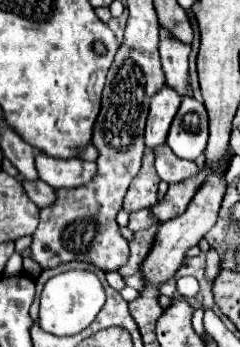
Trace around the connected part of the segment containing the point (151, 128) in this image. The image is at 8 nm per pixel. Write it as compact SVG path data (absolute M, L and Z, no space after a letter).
M162 86L150 102L150 114L148 114L148 122L146 122L146 146L154 148L158 144L166 142L168 136L168 128L174 120L174 114L180 108L180 96L176 96L176 92L172 92L172 88Z

